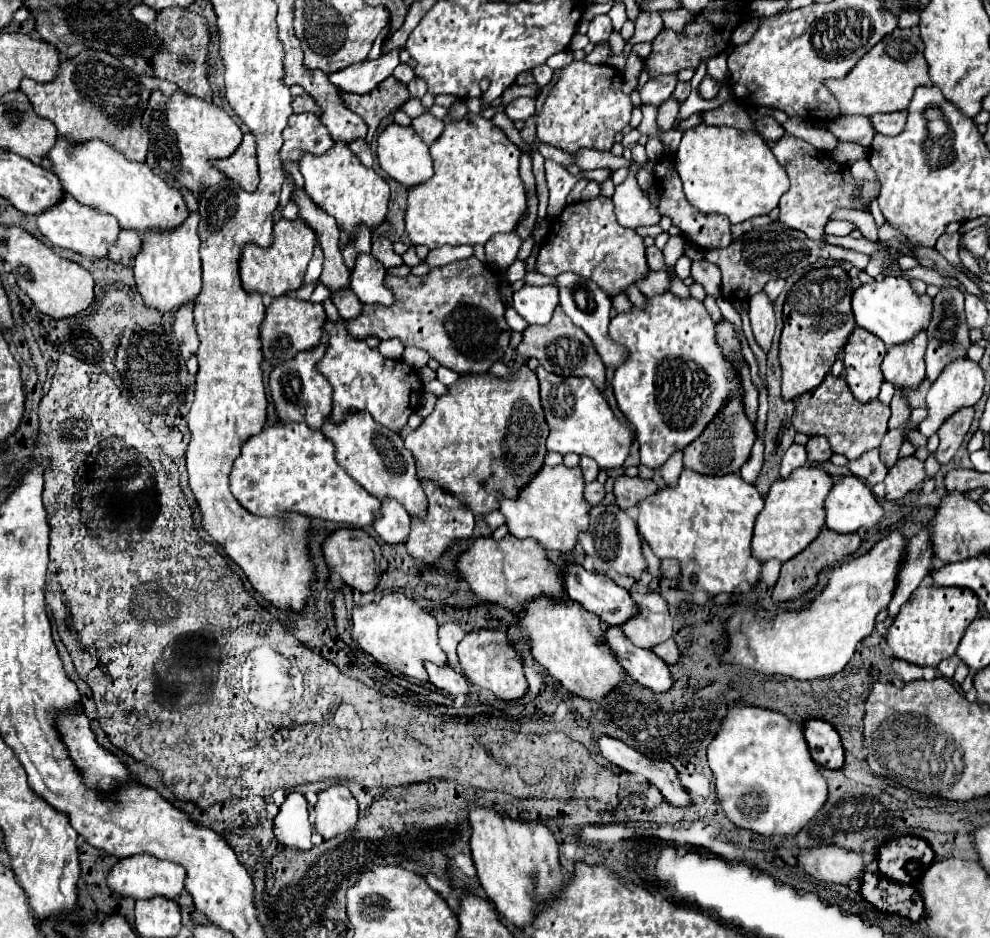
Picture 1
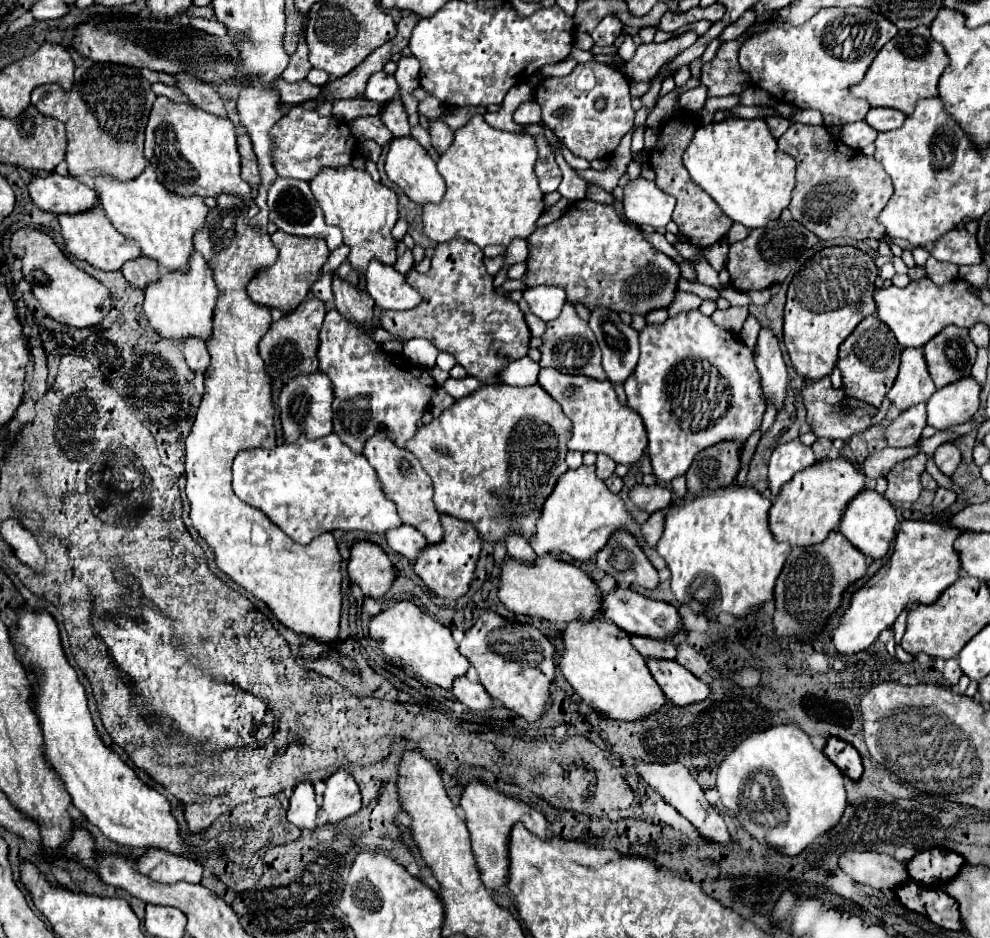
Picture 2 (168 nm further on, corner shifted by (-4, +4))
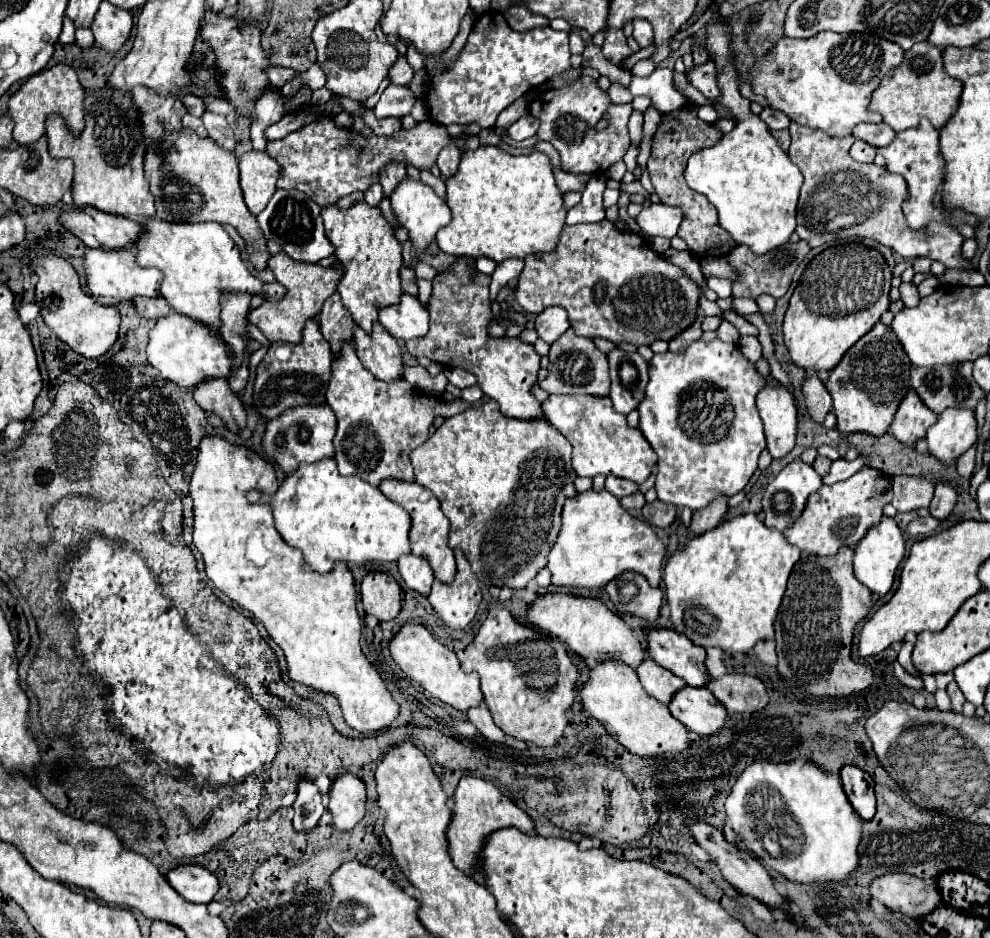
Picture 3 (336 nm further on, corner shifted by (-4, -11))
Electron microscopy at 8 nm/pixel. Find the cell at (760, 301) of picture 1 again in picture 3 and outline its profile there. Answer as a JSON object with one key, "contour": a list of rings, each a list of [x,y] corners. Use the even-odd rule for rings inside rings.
{"contour":[[[766,357],[754,363],[764,387],[756,395],[756,407],[764,421],[764,433],[768,451],[774,459],[784,457],[794,447],[794,433],[796,433],[796,405],[794,397],[786,385],[778,383],[772,385],[770,363]]]}

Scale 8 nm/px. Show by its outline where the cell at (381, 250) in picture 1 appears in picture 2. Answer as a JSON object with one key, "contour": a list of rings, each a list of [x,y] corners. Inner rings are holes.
{"contour":[[[398,242],[398,260],[394,264],[394,268],[400,272],[400,274],[406,274],[410,272],[410,268],[414,266],[414,258],[412,258],[412,250],[404,244],[404,242]]]}

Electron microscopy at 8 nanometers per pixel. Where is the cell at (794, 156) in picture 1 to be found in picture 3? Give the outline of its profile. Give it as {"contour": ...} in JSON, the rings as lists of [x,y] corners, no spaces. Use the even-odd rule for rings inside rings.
{"contour":[[[798,123],[790,125],[790,133],[792,145],[788,157],[804,175],[796,213],[796,233],[810,247],[872,239],[906,259],[930,257],[932,261],[940,261],[946,269],[972,269],[972,263],[962,255],[964,237],[958,231],[952,231],[950,227],[932,227],[928,239],[920,239],[920,235],[908,231],[900,211],[906,191],[904,179],[900,179],[900,175],[888,175],[886,167],[856,163],[848,153],[854,137],[832,139],[830,135],[824,135],[824,131]]]}

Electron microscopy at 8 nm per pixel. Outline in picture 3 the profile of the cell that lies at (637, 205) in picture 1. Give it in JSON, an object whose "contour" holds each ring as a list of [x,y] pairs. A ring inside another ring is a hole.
{"contour":[[[652,203],[650,207],[644,207],[640,215],[636,217],[636,225],[642,233],[648,237],[674,237],[678,231],[678,225],[682,221],[682,211],[678,207],[670,207],[664,203]]]}

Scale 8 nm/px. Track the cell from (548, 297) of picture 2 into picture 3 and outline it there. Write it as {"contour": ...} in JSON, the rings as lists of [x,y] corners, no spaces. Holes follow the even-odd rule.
{"contour":[[[546,307],[546,311],[542,311],[536,317],[538,337],[544,339],[546,343],[554,343],[568,327],[570,327],[570,321],[564,307]]]}

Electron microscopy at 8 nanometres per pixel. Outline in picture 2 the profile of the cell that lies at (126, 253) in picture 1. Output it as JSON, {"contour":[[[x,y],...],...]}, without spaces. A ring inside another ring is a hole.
{"contour":[[[142,256],[142,258],[138,258],[138,260],[126,262],[124,268],[122,268],[122,274],[124,274],[124,278],[126,278],[134,288],[144,290],[148,284],[152,284],[152,282],[158,280],[160,266],[158,266],[156,262],[152,262],[150,258]]]}

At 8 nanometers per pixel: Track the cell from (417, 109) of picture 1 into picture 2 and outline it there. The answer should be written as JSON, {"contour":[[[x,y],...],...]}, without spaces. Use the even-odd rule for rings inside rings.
{"contour":[[[400,100],[386,102],[384,108],[380,108],[380,120],[394,134],[394,138],[400,138],[400,136],[408,136],[410,134],[408,114],[406,114],[404,104]]]}

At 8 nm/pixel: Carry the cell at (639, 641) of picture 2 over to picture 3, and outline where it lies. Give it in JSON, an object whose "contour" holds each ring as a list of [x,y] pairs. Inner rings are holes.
{"contour":[[[644,659],[638,669],[636,669],[640,683],[644,685],[644,689],[648,691],[648,695],[652,695],[654,699],[662,701],[664,705],[668,703],[668,699],[672,697],[672,691],[678,691],[682,685],[686,685],[680,677],[672,675],[668,669],[660,667],[658,663],[654,663],[652,659]]]}

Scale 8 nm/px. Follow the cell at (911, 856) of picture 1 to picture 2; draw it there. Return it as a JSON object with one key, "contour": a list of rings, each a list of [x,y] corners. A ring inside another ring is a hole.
{"contour":[[[936,848],[924,850],[918,856],[914,856],[908,862],[908,872],[910,878],[914,878],[920,884],[942,888],[942,884],[948,884],[948,880],[952,880],[952,876],[956,876],[956,872],[960,872],[964,864],[966,860],[960,854]]]}

